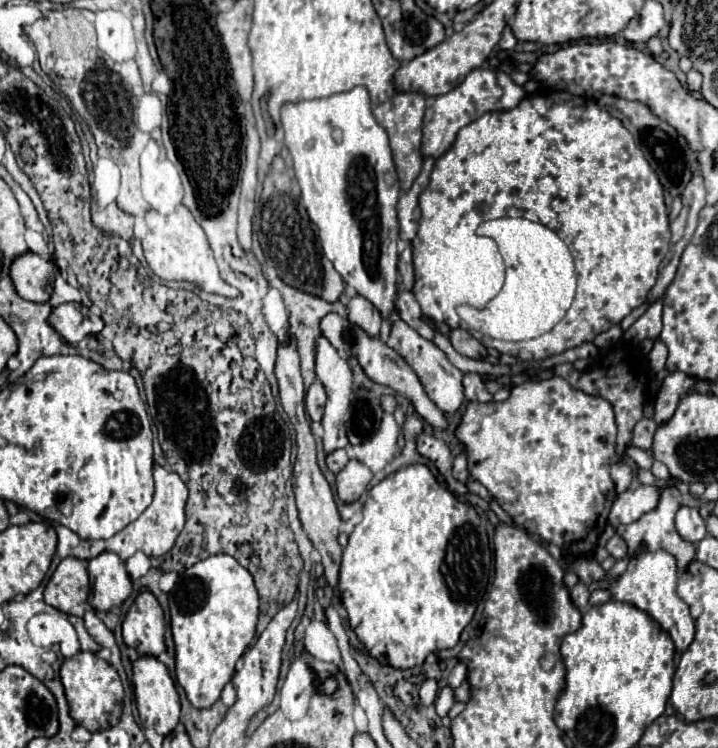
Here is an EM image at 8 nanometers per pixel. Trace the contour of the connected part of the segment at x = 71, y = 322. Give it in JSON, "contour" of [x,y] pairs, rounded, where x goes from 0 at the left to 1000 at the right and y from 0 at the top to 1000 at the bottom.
{"contour":[[[100,404],[72,412],[70,433],[100,463],[106,463],[109,457],[114,457],[123,449],[139,447],[145,439],[145,428],[139,422],[128,420],[120,409],[100,406]]]}

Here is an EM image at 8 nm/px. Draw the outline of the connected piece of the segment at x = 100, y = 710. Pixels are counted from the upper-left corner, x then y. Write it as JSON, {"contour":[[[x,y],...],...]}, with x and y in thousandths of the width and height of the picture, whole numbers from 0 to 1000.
{"contour":[[[109,872],[106,877],[89,882],[84,893],[84,909],[89,914],[89,925],[97,941],[97,957],[106,963],[106,968],[123,973],[125,979],[148,976],[164,968],[170,955],[173,920],[156,888],[136,880],[131,872]]]}

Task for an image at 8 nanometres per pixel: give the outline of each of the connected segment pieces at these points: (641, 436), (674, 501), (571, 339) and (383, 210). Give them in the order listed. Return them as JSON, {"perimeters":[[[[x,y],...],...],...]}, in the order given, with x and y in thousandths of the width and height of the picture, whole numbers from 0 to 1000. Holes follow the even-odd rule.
{"perimeters":[[[[894,559],[886,570],[883,570],[883,583],[880,583],[880,596],[891,599],[891,602],[908,602],[908,588],[914,580],[914,564],[905,559]]],[[[928,650],[914,682],[908,682],[905,687],[897,687],[889,698],[880,698],[880,701],[875,701],[875,703],[861,703],[858,711],[861,711],[861,717],[866,717],[866,719],[872,722],[872,727],[875,727],[875,743],[883,746],[886,741],[894,741],[894,738],[928,735],[928,738],[933,738],[933,741],[942,746],[944,762],[955,762],[955,757],[958,757],[958,754],[967,749],[967,743],[969,743],[969,733],[967,733],[967,727],[950,722],[947,714],[944,714],[942,706],[939,706],[939,690],[942,690],[942,684],[944,684],[947,676],[950,676],[950,660],[947,660],[939,650]]],[[[780,120],[738,126],[708,150],[680,150],[646,168],[638,176],[632,195],[607,214],[599,246],[585,259],[582,270],[588,289],[582,313],[574,321],[579,361],[574,390],[591,422],[604,430],[621,430],[627,439],[638,439],[643,425],[657,441],[671,444],[669,456],[677,465],[713,473],[727,484],[752,484],[783,473],[811,457],[825,457],[850,436],[864,433],[869,422],[900,404],[903,390],[911,385],[916,372],[916,356],[933,334],[925,251],[900,217],[894,201],[889,201],[880,179],[825,131],[797,128]],[[660,310],[666,316],[685,318],[702,350],[699,345],[657,345]]],[[[507,115],[487,123],[465,126],[443,134],[401,136],[390,147],[398,176],[398,195],[409,214],[412,241],[421,254],[421,273],[429,281],[435,299],[443,305],[451,342],[465,353],[479,377],[501,396],[513,398],[529,420],[543,428],[552,420],[552,380],[554,380],[554,291],[552,273],[557,243],[546,214],[546,201],[538,174],[524,163],[515,144],[515,126]]]]}

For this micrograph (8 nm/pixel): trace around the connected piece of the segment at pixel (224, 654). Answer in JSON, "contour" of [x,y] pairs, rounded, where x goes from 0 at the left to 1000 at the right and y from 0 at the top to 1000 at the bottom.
{"contour":[[[298,741],[262,759],[237,797],[237,832],[245,861],[245,909],[273,947],[292,947],[306,936],[309,920],[323,909],[326,890],[357,850],[359,791],[351,767],[318,741]]]}

